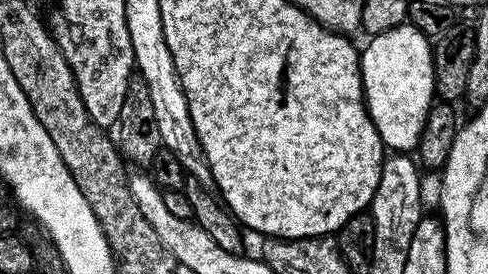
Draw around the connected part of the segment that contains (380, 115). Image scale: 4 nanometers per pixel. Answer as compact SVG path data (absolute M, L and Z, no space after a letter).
M406 21L387 33L379 33L368 40L361 56L361 88L365 91L365 107L371 121L393 153L409 153L414 150L423 133L423 121L435 102L433 89L433 43Z

